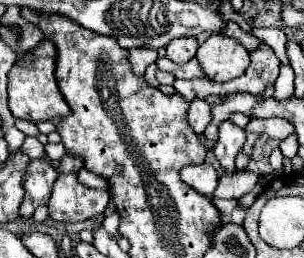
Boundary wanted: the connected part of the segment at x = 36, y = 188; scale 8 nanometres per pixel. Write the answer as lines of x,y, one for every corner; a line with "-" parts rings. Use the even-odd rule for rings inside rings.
33,159
25,173
23,187
25,196
21,217
31,217
38,206
48,202
57,171
45,159

